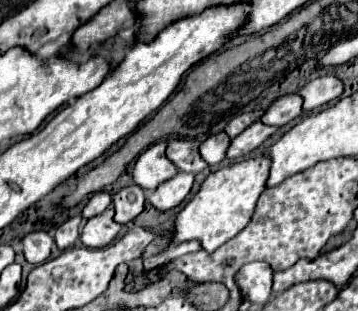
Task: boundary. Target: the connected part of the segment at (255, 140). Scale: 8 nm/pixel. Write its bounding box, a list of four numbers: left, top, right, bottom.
[228,122,278,158]

